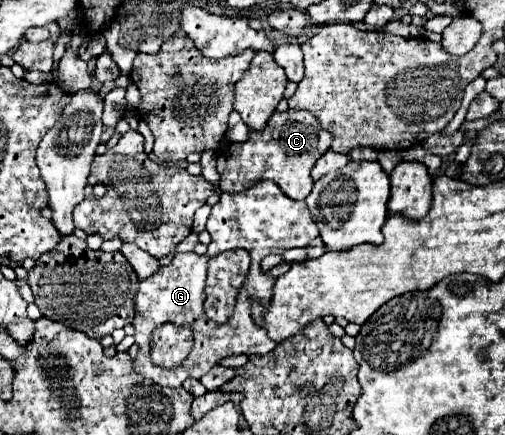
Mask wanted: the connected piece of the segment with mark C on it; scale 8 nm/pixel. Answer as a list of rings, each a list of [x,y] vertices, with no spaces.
[[[276,111],[262,131],[250,131],[248,141],[228,143],[216,151],[220,191],[240,193],[256,181],[274,181],[290,199],[306,199],[312,191],[310,169],[330,149],[334,135],[320,127],[312,111]]]

